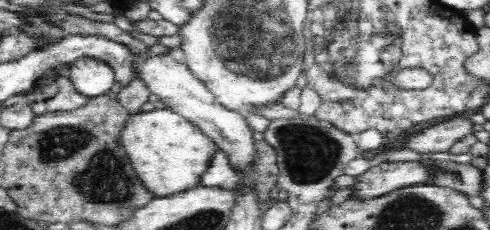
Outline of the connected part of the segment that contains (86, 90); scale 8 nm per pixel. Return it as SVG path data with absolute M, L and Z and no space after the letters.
M82 58L71 64L69 71L76 92L88 99L108 94L115 83L112 68L98 60Z

